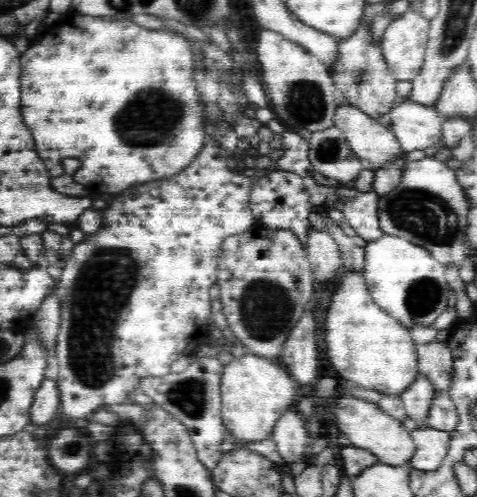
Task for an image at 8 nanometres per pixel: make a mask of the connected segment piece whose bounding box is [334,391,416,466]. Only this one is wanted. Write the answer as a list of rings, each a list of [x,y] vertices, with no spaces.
[[[346,391],[336,399],[334,416],[339,430],[346,434],[352,445],[376,454],[384,464],[398,466],[409,462],[415,454],[416,445],[411,432],[398,419],[382,411],[378,403],[360,400]]]

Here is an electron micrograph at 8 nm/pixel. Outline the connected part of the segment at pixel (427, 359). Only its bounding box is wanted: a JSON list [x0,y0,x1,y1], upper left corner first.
[417,339,453,392]

